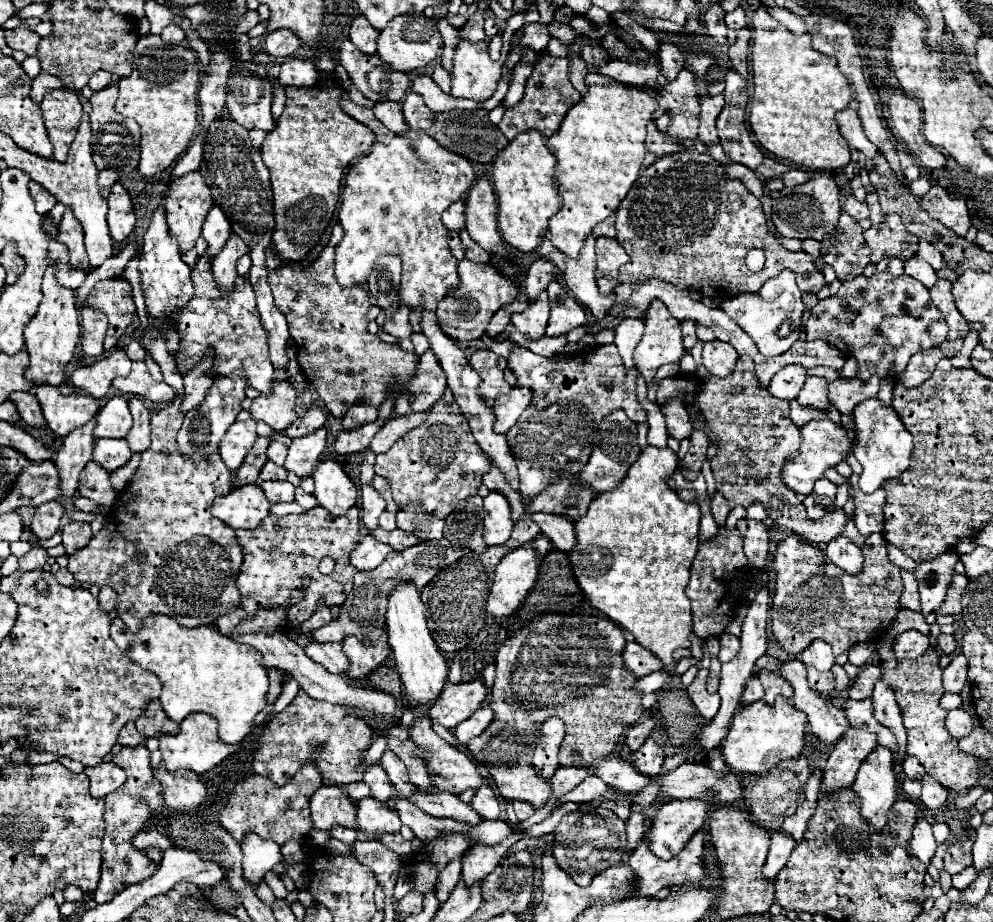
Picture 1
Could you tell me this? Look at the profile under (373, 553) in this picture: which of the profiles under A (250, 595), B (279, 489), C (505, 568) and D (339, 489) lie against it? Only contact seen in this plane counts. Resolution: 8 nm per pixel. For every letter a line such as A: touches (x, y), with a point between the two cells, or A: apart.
A: touches (355, 547)
B: apart
C: apart
D: apart

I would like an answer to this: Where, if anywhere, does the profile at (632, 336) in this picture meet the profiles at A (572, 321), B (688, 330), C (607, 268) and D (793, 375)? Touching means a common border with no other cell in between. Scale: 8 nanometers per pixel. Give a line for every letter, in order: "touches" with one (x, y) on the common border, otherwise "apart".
A: apart
B: apart
C: apart
D: apart

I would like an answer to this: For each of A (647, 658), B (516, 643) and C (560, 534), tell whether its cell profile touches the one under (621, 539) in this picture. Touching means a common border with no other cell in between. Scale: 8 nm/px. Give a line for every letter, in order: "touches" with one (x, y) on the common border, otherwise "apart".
A: touches (648, 650)
B: touches (607, 616)
C: touches (575, 537)

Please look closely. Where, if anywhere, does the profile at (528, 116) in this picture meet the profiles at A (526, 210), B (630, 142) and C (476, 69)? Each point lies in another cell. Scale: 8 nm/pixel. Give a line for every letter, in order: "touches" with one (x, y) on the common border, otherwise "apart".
A: touches (528, 130)
B: touches (563, 118)
C: apart

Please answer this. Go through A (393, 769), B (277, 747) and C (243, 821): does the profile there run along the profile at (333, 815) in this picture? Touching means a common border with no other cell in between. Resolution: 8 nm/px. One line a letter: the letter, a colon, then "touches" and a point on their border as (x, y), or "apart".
A: apart
B: touches (333, 784)
C: touches (310, 808)

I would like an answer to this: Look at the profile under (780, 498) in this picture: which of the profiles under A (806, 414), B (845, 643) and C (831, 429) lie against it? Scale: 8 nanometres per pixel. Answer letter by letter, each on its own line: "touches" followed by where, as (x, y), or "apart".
A: touches (791, 417)
B: touches (806, 540)
C: touches (783, 465)

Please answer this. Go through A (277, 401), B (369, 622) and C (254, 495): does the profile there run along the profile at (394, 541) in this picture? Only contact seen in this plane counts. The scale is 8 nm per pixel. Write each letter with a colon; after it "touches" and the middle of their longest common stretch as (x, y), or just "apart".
A: apart
B: touches (406, 548)
C: apart

